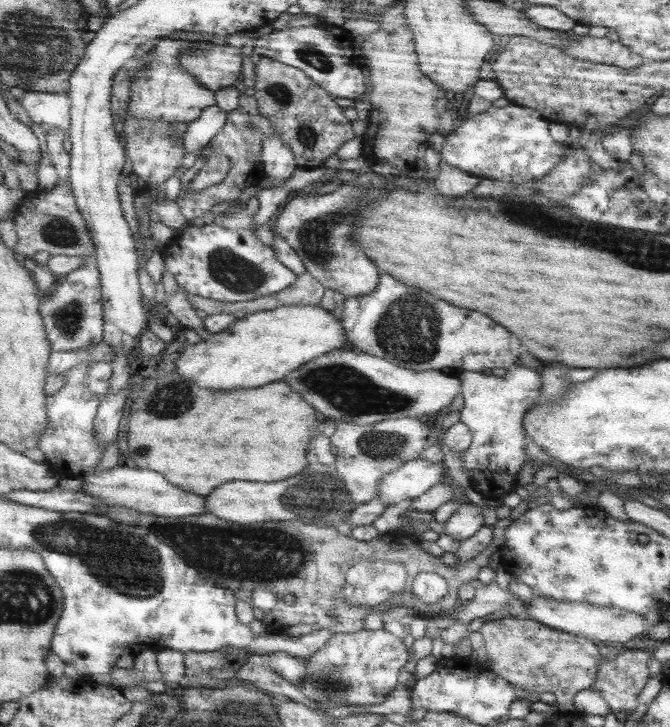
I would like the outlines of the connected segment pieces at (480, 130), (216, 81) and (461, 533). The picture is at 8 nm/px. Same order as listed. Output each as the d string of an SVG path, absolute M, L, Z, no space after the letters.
M510 102L503 107L490 105L477 116L467 116L464 121L458 122L455 129L444 136L443 144L438 152L440 160L461 172L478 176L481 180L499 180L502 183L516 185L540 179L564 157L561 148L565 144L551 139L547 130L548 123L536 110L521 105Z
M229 45L208 46L204 50L192 46L182 56L182 65L201 84L217 92L241 78L243 55L240 49Z
M463 503L444 522L444 531L453 540L469 538L478 528L483 525L481 508L473 503Z

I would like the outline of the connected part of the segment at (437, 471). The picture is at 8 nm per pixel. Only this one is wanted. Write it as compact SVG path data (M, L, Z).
M413 459L404 462L394 470L388 472L381 480L378 485L378 493L376 499L385 503L388 507L393 503L398 503L400 500L414 499L421 496L430 486L441 483L443 480L445 466L442 461L430 462L422 459Z

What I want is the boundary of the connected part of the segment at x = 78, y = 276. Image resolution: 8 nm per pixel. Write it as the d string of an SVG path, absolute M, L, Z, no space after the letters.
M94 256L83 260L76 271L62 279L57 278L53 292L42 293L40 305L44 326L48 332L52 351L79 352L104 341L104 303L102 302L101 273Z

